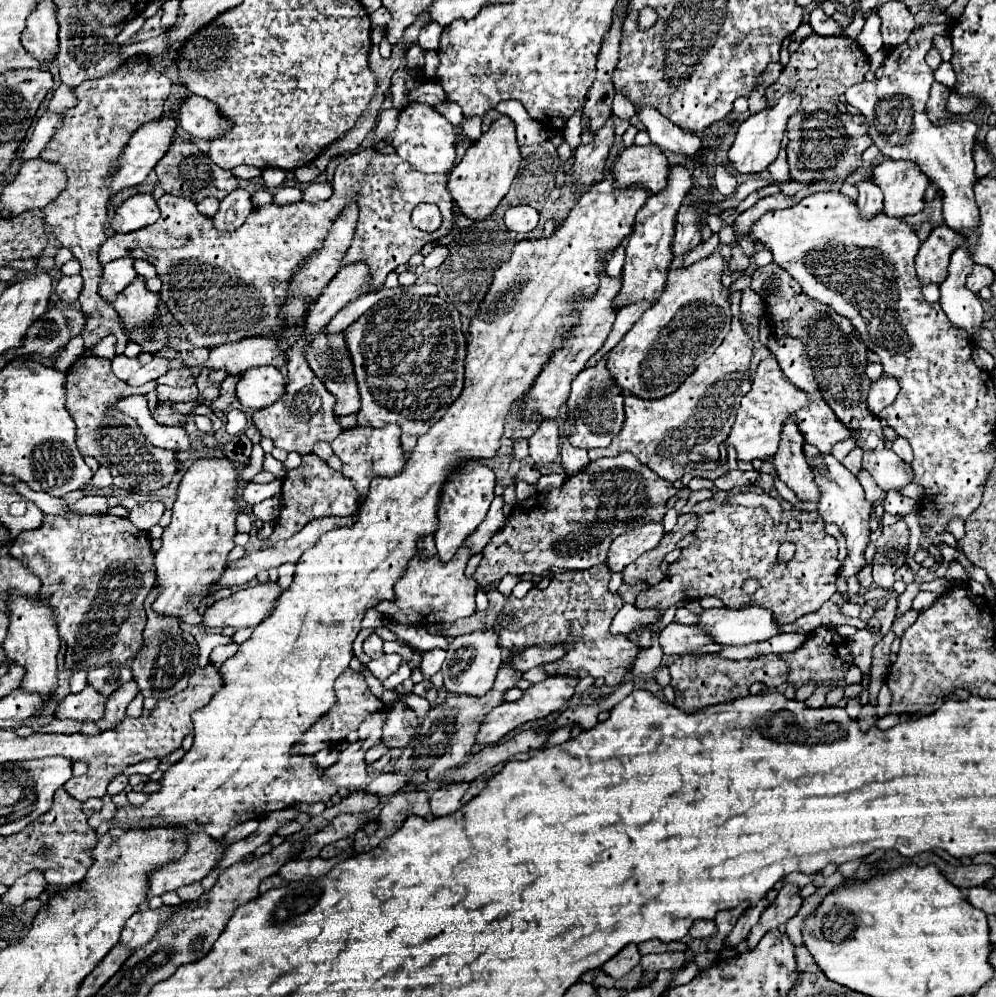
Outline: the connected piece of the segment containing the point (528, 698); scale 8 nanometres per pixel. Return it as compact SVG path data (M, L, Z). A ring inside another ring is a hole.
M549 676L547 680L543 680L539 684L533 684L529 690L525 690L523 696L517 702L503 702L503 704L495 706L485 716L485 720L481 722L479 732L475 736L475 744L485 744L485 746L497 744L507 732L511 732L519 724L529 722L529 720L539 720L539 718L545 718L551 712L561 710L565 706L565 702L575 694L575 684L577 682L579 682L577 678L569 678L569 676Z

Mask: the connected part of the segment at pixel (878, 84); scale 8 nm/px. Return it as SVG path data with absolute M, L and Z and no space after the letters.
M949 22L923 26L921 30L913 32L901 46L889 52L881 78L851 86L845 92L845 98L871 122L869 138L887 158L913 160L921 166L931 182L939 184L943 192L945 224L963 234L965 230L975 232L979 228L979 208L973 196L973 184L977 182L973 146L979 128L967 118L935 126L925 114L925 102L933 84L933 70L925 62L925 54L933 46L933 36L947 34L947 30Z

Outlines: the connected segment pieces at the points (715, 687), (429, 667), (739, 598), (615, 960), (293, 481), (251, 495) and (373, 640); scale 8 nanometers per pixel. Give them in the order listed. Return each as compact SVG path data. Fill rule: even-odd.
M685 654L679 656L671 666L671 686L675 688L675 706L681 706L685 712L701 710L711 706L713 702L729 702L733 698L741 698L749 694L749 686L753 682L765 682L767 688L777 688L787 682L789 666L773 654L759 656L753 660L725 660L717 656L703 654Z
M435 648L429 652L423 652L423 660L421 660L421 672L425 678L431 678L433 674L437 674L441 670L441 664L445 660L445 652Z
M735 490L731 492L717 492L713 498L699 502L693 506L693 510L699 514L699 524L695 528L695 542L687 548L681 550L681 556L671 564L669 574L665 576L663 582L659 582L653 590L647 590L645 594L641 594L637 598L637 608L671 608L675 606L679 600L693 600L693 598L703 598L703 596L717 596L719 600L723 600L723 604L727 608L737 608L737 606L761 606L761 608L769 608L773 610L773 616L781 622L793 622L795 618L815 612L819 610L835 592L835 578L839 572L839 562L837 562L837 540L833 536L829 536L823 530L823 522L819 518L817 512L805 512L805 510L795 510L795 506L783 498L779 498L783 502L783 520L775 526L771 516L767 514L767 508L759 506L759 508L745 508L745 506L735 506L735 504L725 504L725 500L729 496L733 496ZM715 506L713 512L707 512L707 508ZM797 518L801 522L799 530L791 530L787 526L787 520ZM783 542L793 542L797 546L795 556L789 562L779 562L777 560L777 550ZM745 578L757 578L761 588L747 596L741 592L741 584Z
M629 944L629 946L625 946L625 950L621 950L619 954L615 954L609 962L605 962L603 970L611 978L617 980L617 978L625 976L627 972L631 972L639 962L641 962L641 954L639 954L637 946L635 944Z
M317 454L303 456L303 464L295 470L289 470L283 480L283 508L275 522L275 530L269 536L271 544L291 538L295 532L299 532L307 522L323 516L351 516L357 510L359 494L349 478L345 478L341 472L327 466L325 460L321 460Z
M279 478L269 482L269 484L255 484L255 482L251 482L243 490L243 500L249 502L249 504L259 504L265 498L271 498L271 496L275 496L279 492L281 492L281 480Z
M373 632L369 634L369 638L363 642L363 652L373 660L373 658L379 658L383 654L383 640Z

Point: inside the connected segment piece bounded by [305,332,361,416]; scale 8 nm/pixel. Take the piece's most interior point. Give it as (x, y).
(326, 355)

